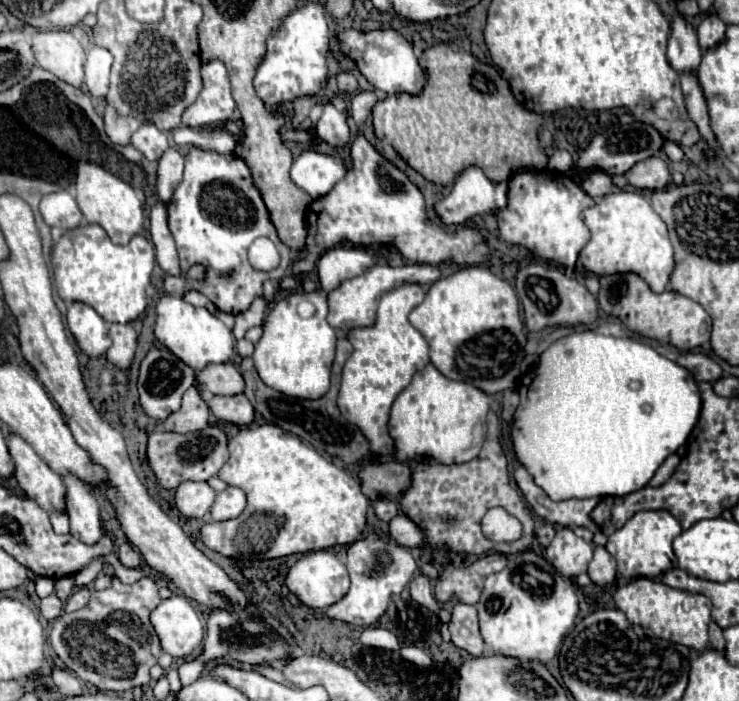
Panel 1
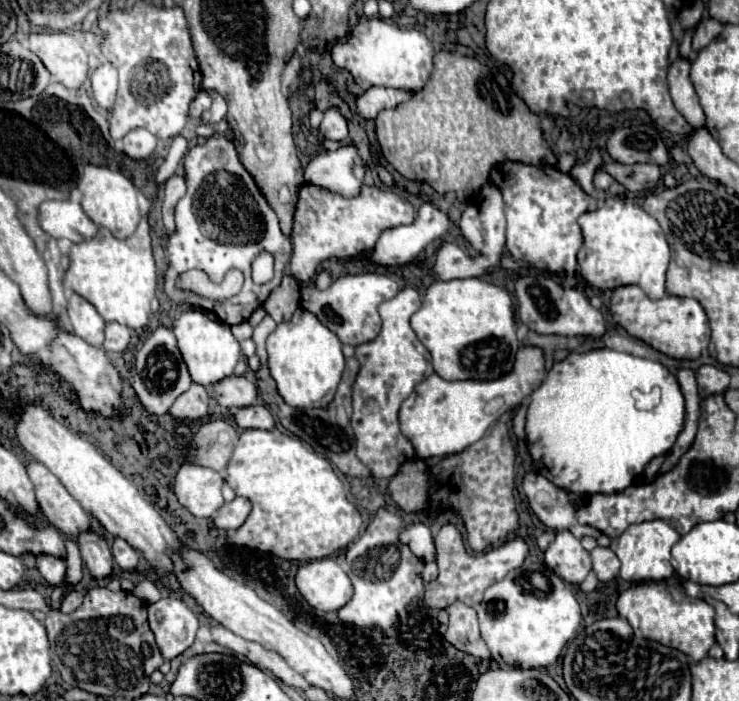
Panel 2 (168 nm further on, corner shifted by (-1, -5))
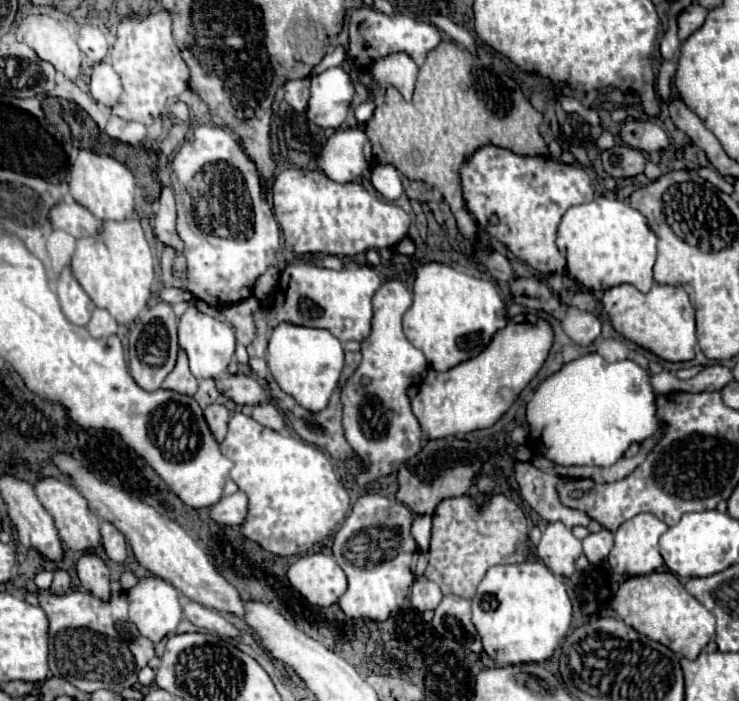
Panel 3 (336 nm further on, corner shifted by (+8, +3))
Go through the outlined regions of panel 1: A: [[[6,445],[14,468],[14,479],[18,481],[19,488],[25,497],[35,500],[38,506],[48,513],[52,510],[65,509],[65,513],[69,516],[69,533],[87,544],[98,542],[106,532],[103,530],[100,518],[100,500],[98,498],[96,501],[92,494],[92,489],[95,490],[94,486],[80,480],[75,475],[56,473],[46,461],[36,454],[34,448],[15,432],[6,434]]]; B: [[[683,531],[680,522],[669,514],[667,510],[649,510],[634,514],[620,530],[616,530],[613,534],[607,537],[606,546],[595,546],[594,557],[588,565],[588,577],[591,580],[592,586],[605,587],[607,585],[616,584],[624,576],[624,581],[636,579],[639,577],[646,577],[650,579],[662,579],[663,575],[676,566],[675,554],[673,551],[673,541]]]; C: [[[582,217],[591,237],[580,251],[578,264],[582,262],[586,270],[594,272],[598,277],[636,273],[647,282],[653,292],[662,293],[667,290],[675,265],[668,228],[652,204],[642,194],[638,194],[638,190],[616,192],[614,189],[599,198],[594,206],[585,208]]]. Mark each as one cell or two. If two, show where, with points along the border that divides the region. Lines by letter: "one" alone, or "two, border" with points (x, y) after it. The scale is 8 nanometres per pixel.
A: two, border (62, 475), (61, 480), (65, 489), (65, 508)
B: two, border (605, 546), (605, 549), (615, 560), (618, 576)
C: one

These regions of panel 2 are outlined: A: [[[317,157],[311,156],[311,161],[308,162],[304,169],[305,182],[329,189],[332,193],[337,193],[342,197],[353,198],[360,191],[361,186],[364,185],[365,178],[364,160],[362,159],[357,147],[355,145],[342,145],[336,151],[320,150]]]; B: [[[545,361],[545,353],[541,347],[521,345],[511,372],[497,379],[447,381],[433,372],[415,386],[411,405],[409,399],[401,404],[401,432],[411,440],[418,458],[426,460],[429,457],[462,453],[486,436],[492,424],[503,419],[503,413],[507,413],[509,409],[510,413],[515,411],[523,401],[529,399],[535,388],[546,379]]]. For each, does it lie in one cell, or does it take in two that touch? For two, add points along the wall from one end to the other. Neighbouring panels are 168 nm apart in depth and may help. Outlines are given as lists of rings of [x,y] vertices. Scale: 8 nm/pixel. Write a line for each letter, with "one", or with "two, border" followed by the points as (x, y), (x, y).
A: one
B: one

